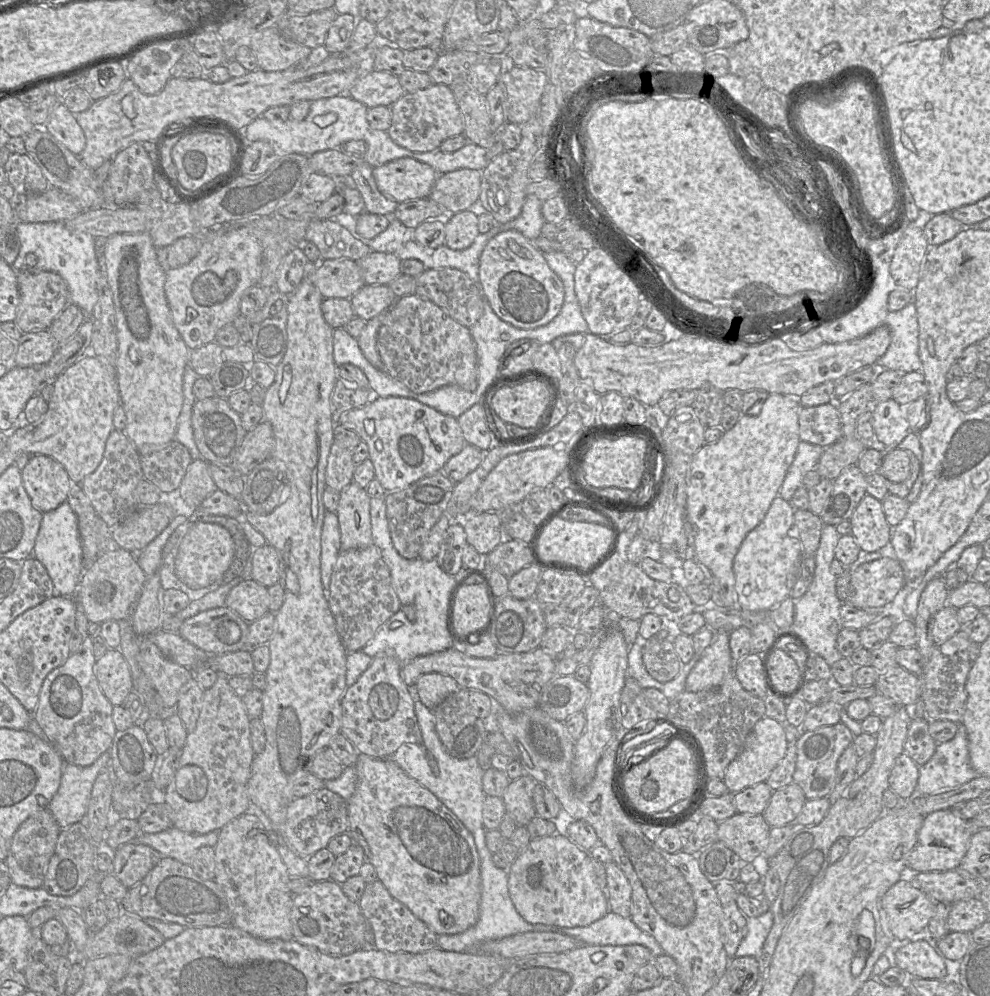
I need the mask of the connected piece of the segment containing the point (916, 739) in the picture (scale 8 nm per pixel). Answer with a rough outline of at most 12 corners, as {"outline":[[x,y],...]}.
{"outline":[[912,717],[903,752],[920,766],[938,743],[925,717]]}

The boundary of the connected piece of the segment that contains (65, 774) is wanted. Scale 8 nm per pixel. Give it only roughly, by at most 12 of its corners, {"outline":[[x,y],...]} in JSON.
{"outline":[[106,751],[89,766],[64,762],[47,806],[61,829],[84,820],[93,784],[110,766]]}

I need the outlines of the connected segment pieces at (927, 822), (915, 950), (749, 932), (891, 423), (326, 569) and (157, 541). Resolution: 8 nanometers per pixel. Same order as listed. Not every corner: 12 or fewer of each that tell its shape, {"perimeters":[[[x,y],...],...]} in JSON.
{"perimeters":[[[952,808],[926,815],[907,867],[958,868],[973,833]],[[927,941],[909,942],[896,965],[920,979],[943,979],[944,957]],[[770,910],[747,917],[734,957],[759,958],[772,925]],[[893,398],[871,406],[875,439],[896,448],[910,432]],[[326,511],[321,534],[321,580],[326,597],[340,552],[337,514]],[[174,517],[157,537],[136,554],[147,577],[159,573],[163,547],[185,521]]]}

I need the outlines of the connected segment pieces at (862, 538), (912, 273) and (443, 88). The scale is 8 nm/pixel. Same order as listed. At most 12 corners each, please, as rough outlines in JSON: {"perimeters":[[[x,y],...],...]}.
{"perimeters":[[[866,494],[850,518],[860,549],[890,544],[882,502]],[[907,222],[890,262],[896,287],[914,291],[929,248]],[[447,85],[405,93],[387,133],[414,152],[462,135]]]}

